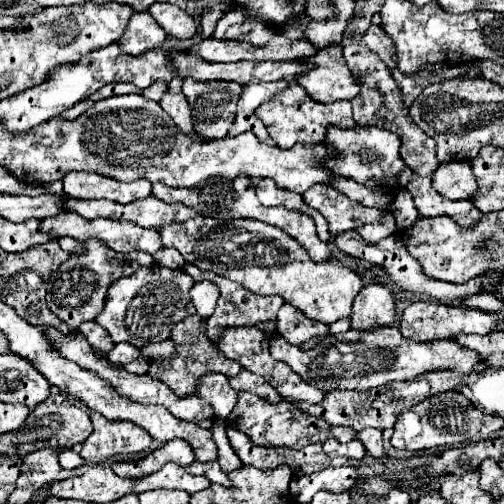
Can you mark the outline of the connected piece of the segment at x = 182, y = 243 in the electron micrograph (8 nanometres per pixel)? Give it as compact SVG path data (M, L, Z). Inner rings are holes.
M153 195L145 199L137 199L135 203L107 203L107 199L99 201L83 201L67 197L63 203L65 211L77 213L83 219L123 219L131 221L139 227L153 227L161 235L163 247L175 247L183 259L191 265L197 265L203 271L213 271L231 281L241 283L249 291L257 295L279 295L285 303L299 309L309 319L321 321L325 325L335 323L349 315L351 303L355 295L361 291L363 283L359 283L359 275L337 261L331 263L315 263L309 259L307 251L291 239L279 227L271 227L253 219L227 219L217 221L211 217L199 215L195 209L183 203L163 203Z

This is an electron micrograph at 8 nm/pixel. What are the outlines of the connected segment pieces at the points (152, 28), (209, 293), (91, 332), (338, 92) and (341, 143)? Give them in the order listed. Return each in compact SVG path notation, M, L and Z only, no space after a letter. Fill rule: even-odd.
M135 13L117 43L125 53L141 55L143 51L161 47L165 37L163 29L155 23L155 19L151 19L151 13Z
M201 281L201 283L193 285L193 289L189 291L189 297L191 297L191 303L195 305L197 315L203 319L209 319L213 315L215 303L219 299L219 289L217 289L217 285L213 285L209 281Z
M95 321L83 323L83 325L79 327L79 333L83 333L83 335L87 337L87 341L91 341L91 347L95 347L97 351L109 353L109 351L115 347L115 343L113 343L111 337L107 335L107 331L105 331L101 325L97 325Z
M341 45L325 47L313 57L303 57L305 63L311 63L313 69L297 75L295 81L319 103L333 103L339 99L353 99L361 85L353 79Z
M355 125L351 129L339 129L339 127L331 127L327 131L327 147L337 149L339 155L335 159L327 159L327 167L335 173L335 175L343 175L349 177L357 183L367 183L367 181L377 181L377 183L385 183L385 185L397 185L397 187L405 187L411 181L411 169L403 163L401 155L399 155L399 147L401 147L401 139L381 127L361 127Z

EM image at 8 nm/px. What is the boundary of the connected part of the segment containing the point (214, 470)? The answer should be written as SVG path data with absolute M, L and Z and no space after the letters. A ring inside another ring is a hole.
M195 461L187 467L187 471L191 475L203 475L207 477L211 483L219 483L219 485L225 485L225 487L231 487L231 481L227 477L227 473L221 471L219 463L217 461L211 461L211 463L201 463L201 461Z

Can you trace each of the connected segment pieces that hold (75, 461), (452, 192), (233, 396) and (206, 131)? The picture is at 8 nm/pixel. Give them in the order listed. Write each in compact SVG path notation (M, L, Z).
M63 451L59 455L59 463L61 463L63 469L75 469L75 467L85 465L85 459L79 453L75 453L75 451Z
M445 163L433 173L433 187L449 199L469 199L477 191L469 163Z
M205 375L197 387L197 395L213 405L219 419L227 419L237 403L237 391L231 389L223 375Z
M185 79L183 95L187 97L195 131L203 141L227 137L227 131L235 121L235 107L241 95L239 83L197 83L193 79Z

